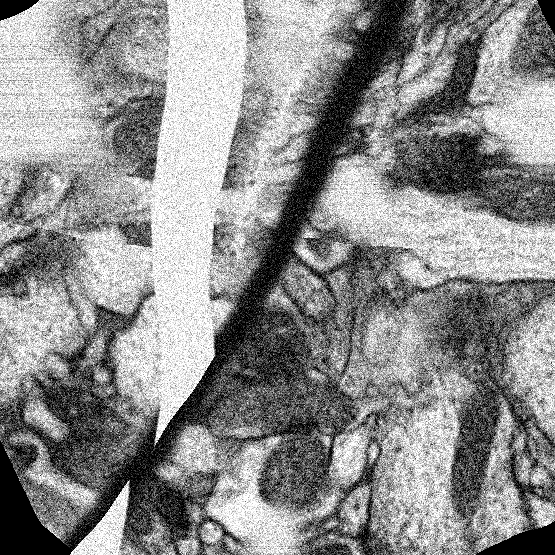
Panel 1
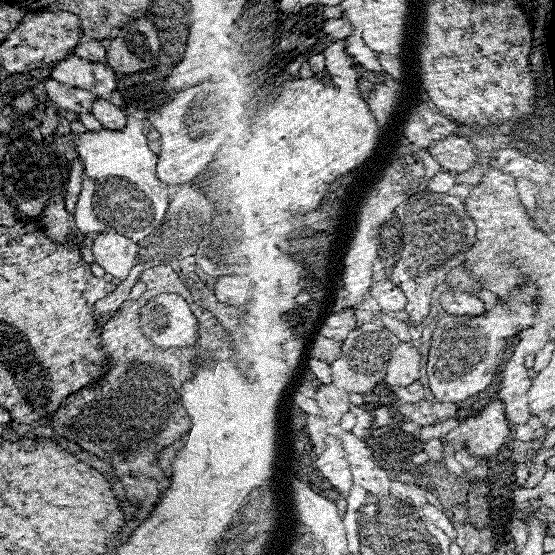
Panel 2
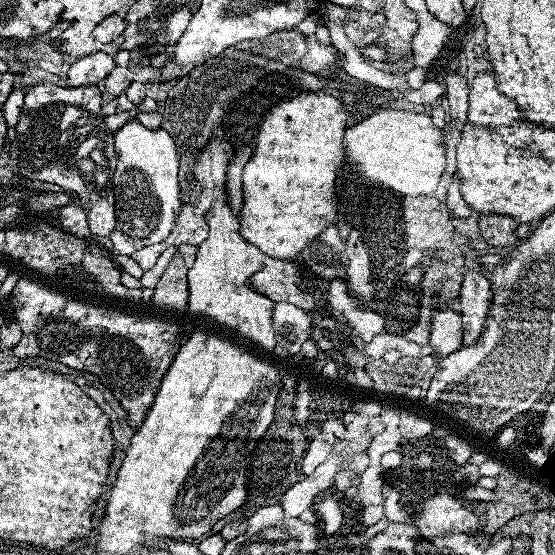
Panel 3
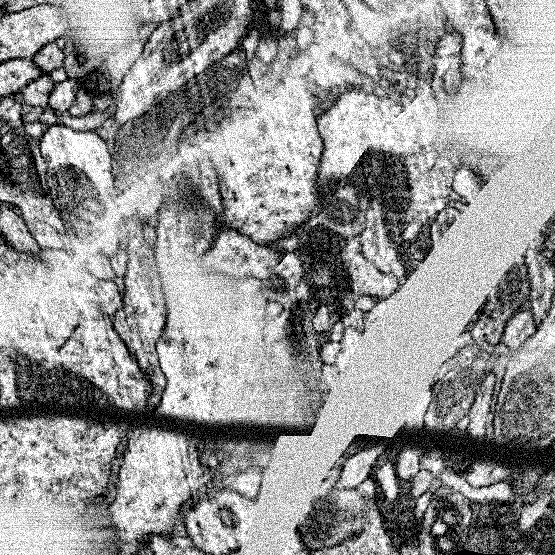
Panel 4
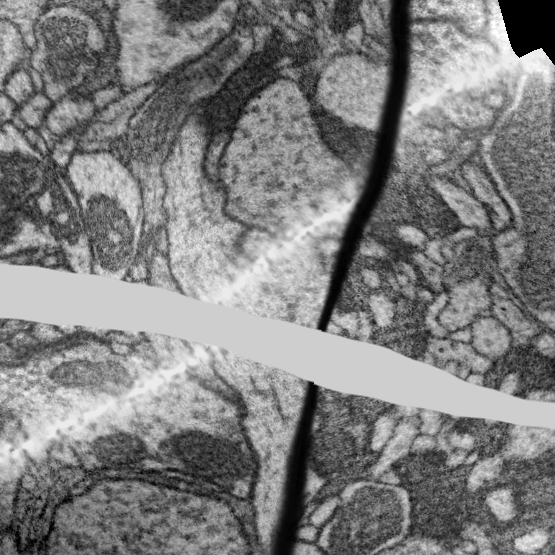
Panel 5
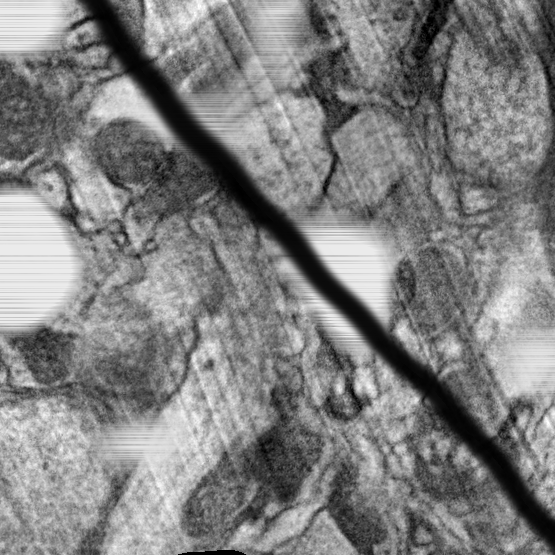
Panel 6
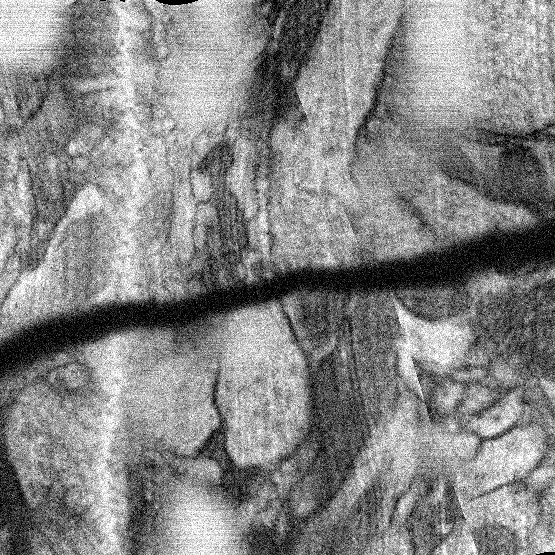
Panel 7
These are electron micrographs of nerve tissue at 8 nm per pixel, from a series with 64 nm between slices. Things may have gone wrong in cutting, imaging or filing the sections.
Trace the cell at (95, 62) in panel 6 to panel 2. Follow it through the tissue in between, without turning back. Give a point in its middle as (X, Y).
(73, 100)

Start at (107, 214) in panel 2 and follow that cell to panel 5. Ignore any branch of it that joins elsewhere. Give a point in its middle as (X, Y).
(112, 206)

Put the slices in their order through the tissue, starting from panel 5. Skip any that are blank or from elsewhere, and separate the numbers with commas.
5, 3, 4, 7, 6, 1, 2

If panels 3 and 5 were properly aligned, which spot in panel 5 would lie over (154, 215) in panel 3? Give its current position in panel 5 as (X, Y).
(122, 227)

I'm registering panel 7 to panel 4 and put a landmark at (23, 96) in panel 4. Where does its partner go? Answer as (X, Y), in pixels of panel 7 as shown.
(486, 397)

